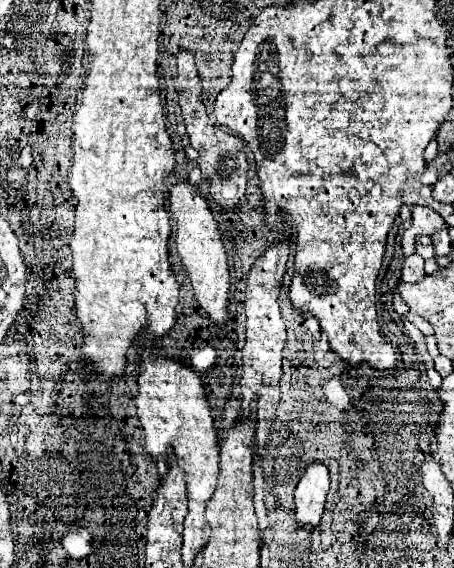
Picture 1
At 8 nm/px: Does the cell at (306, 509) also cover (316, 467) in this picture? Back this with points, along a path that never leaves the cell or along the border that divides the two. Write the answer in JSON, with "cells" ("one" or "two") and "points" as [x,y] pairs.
{"cells":"one","points":[[305,508]]}

